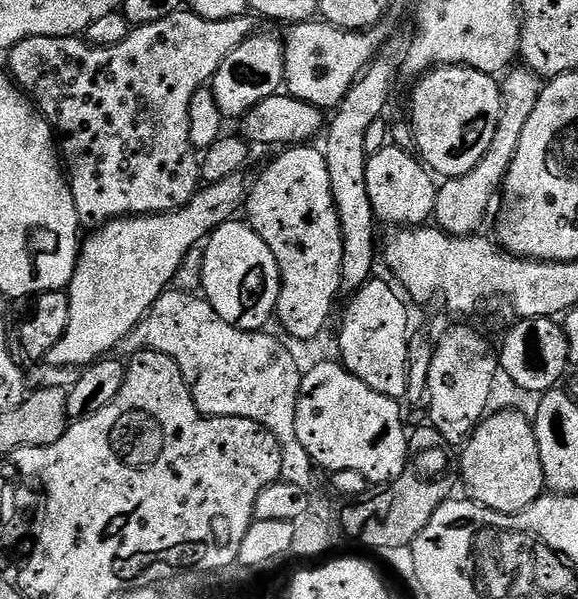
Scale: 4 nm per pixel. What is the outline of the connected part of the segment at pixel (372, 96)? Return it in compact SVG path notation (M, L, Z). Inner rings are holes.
M378 54L354 82L353 88L343 97L340 107L332 112L333 119L331 115L323 135L327 173L331 173L331 197L335 201L343 237L341 295L345 297L352 297L364 283L374 278L373 266L377 261L379 263L379 220L373 213L371 197L367 197L367 129L371 129L371 125L375 125L375 121L386 114L385 106L389 103L389 94L397 79L397 67L399 71L398 60L396 63L391 56L385 54Z

